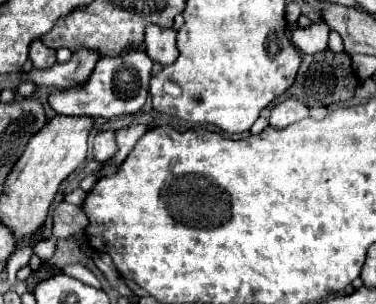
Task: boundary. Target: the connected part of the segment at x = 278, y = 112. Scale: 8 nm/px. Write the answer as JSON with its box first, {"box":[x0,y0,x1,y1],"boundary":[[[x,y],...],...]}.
{"box":[269,99,309,127],"boundary":[[[285,99],[283,103],[275,105],[271,109],[271,117],[269,117],[269,125],[271,127],[287,127],[295,121],[301,121],[309,117],[309,109],[297,101],[297,99]]]}

